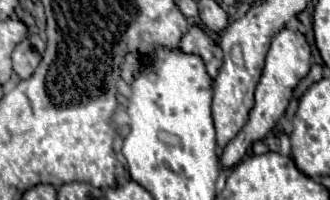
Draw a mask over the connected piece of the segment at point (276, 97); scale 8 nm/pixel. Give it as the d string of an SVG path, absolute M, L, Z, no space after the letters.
M280 31L274 39L272 39L272 45L270 45L270 57L266 57L266 65L264 65L264 71L262 71L262 77L256 85L256 93L254 93L254 107L250 109L248 113L248 121L246 125L240 129L240 133L226 145L224 149L224 155L220 159L222 167L232 167L236 165L246 149L262 139L268 131L272 131L276 127L276 123L280 121L280 117L286 113L286 107L292 99L292 93L294 93L294 87L300 83L302 77L306 77L310 71L310 45L306 43L304 35L300 31Z

